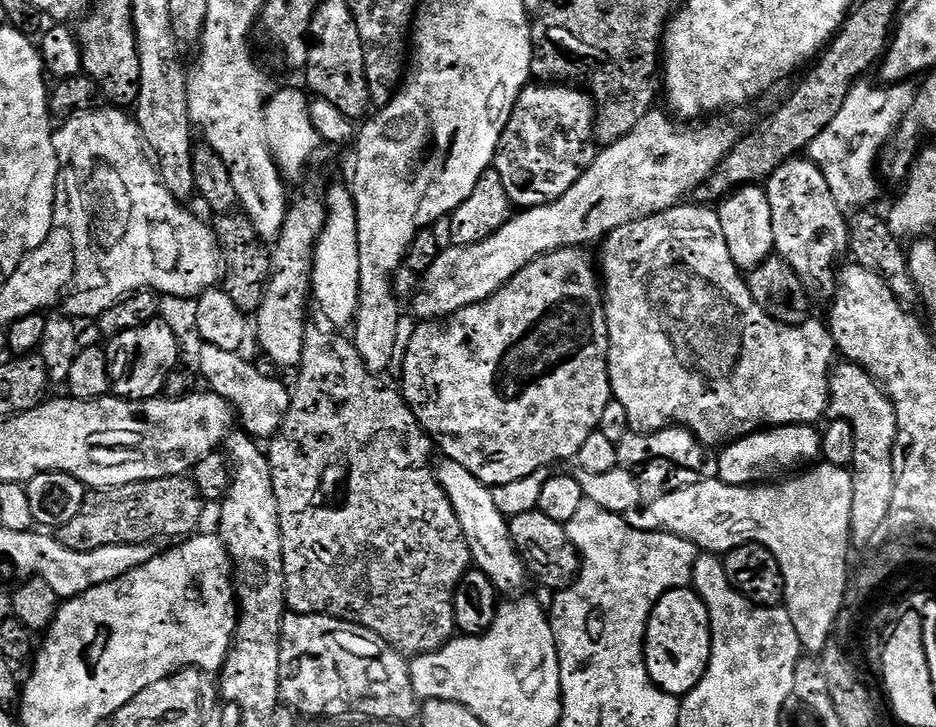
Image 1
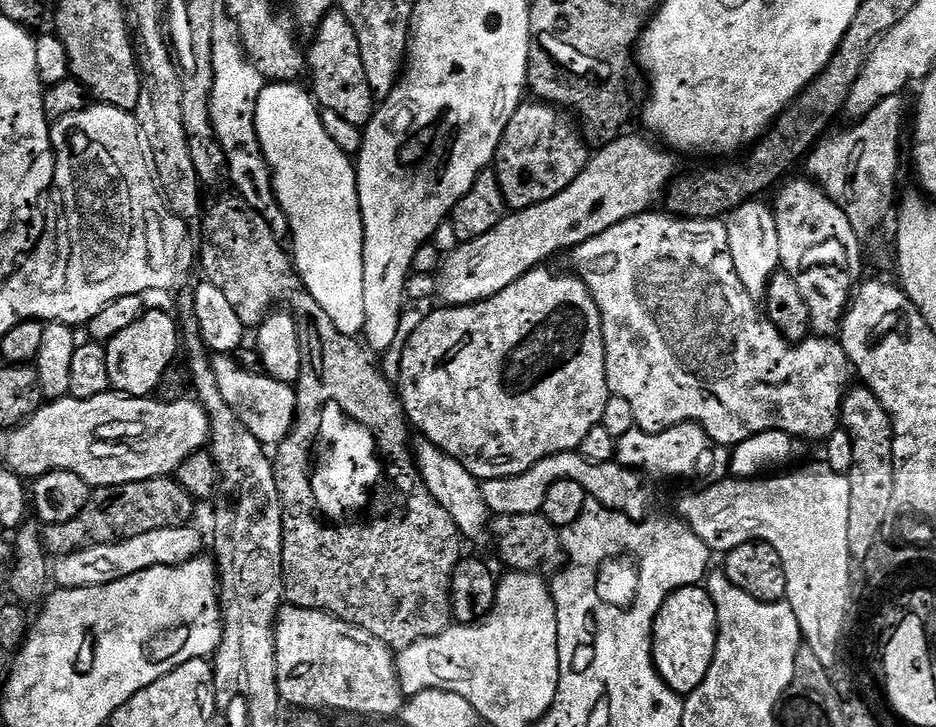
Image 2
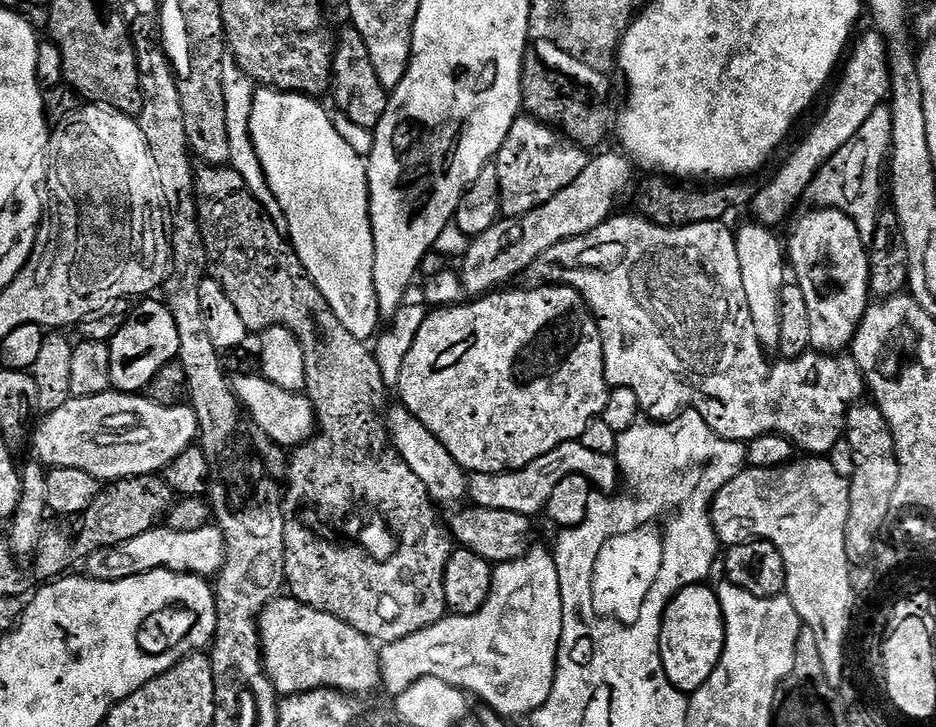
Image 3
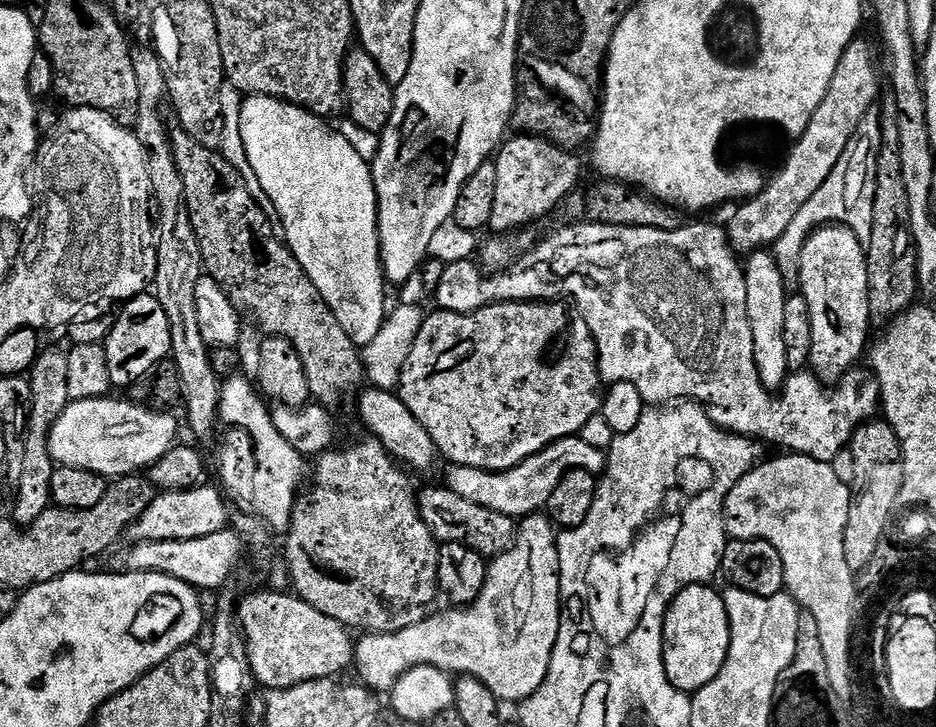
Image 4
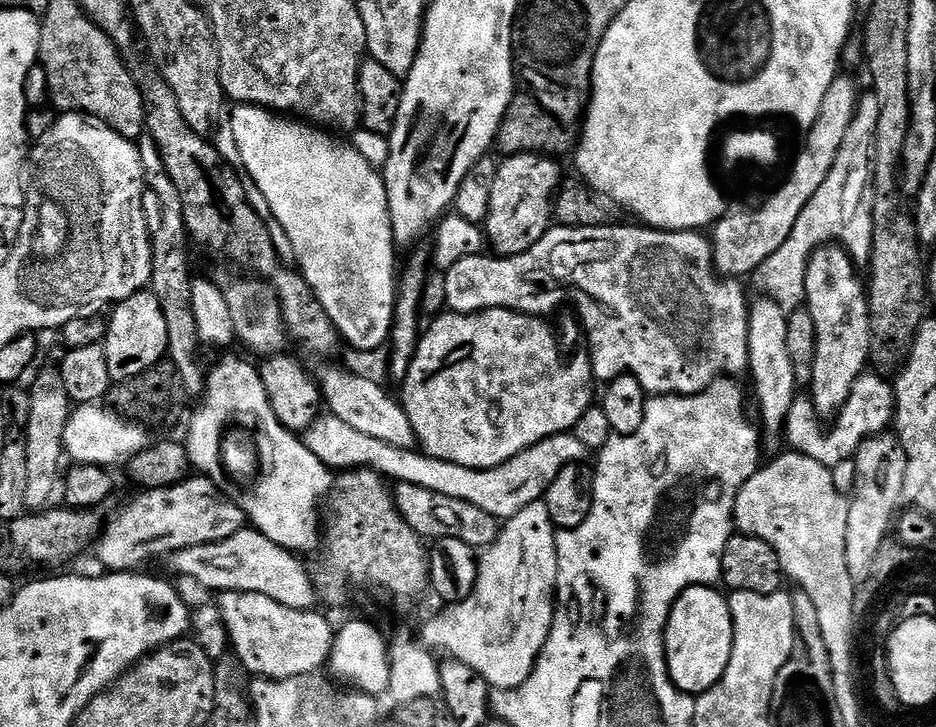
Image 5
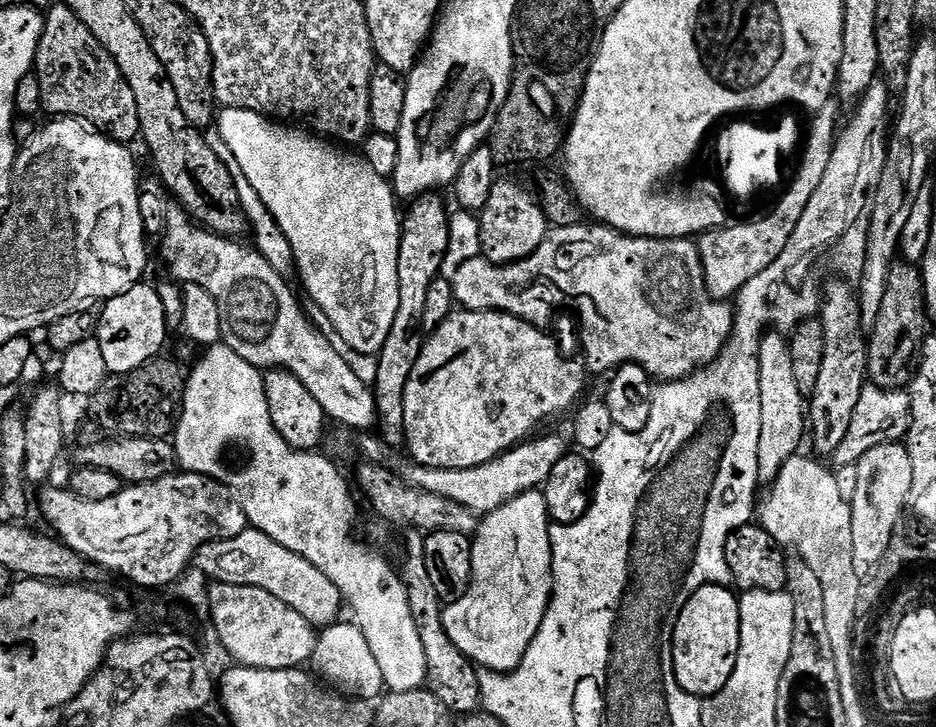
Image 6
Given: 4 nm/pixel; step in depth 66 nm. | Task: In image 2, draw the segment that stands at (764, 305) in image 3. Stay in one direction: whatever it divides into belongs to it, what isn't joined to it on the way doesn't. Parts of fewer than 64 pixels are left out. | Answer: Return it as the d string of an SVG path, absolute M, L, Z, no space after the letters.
M762 200L748 201L744 203L742 206L736 207L734 211L729 212L724 220L727 226L727 242L730 245L730 256L734 261L734 268L738 273L739 281L742 282L743 288L746 290L748 294L750 294L752 300L755 300L757 302L763 301L767 297L769 282L772 280L773 274L781 269L780 267L781 255L779 253L778 230L775 211L769 205L767 207L764 204L764 202L765 201Z

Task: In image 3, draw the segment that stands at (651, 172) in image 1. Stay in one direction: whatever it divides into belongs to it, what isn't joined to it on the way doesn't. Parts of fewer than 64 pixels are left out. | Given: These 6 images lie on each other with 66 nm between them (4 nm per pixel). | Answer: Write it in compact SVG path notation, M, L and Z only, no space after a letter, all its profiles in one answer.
M619 151L616 152L608 152L605 156L593 155L586 170L582 170L582 174L574 178L574 182L566 186L566 190L554 194L550 202L530 210L525 216L497 219L490 230L475 237L462 257L464 265L458 268L465 293L491 293L507 285L504 283L514 279L519 272L520 275L527 273L533 262L546 254L546 250L550 250L550 246L558 246L558 242L578 238L600 224L605 224L613 215L612 207L619 202L620 195L628 187L633 187L634 165Z

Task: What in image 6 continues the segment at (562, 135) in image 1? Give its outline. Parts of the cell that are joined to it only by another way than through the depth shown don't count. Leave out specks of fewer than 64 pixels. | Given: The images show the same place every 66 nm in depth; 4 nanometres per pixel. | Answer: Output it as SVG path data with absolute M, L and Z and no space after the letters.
M497 179L490 190L486 206L478 213L481 234L480 255L495 264L513 264L530 258L538 246L548 237L550 225L540 208L539 199L516 180Z

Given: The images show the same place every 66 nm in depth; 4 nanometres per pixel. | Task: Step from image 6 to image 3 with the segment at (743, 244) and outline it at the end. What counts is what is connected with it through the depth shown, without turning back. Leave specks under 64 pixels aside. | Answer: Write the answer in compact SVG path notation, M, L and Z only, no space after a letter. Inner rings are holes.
M869 30L860 41L847 49L838 72L838 79L831 89L832 97L824 108L824 113L812 124L812 129L804 136L804 141L784 160L784 165L772 176L772 181L765 188L761 187L752 199L750 212L762 225L775 226L787 218L794 204L805 199L811 189L816 173L842 146L846 146L858 134L862 126L876 115L876 107L887 101L890 96L890 57L886 49L886 41L879 32ZM857 43L857 44L856 44ZM856 44L856 45L855 45ZM844 68L844 69L843 69ZM840 76L840 81L839 80Z

